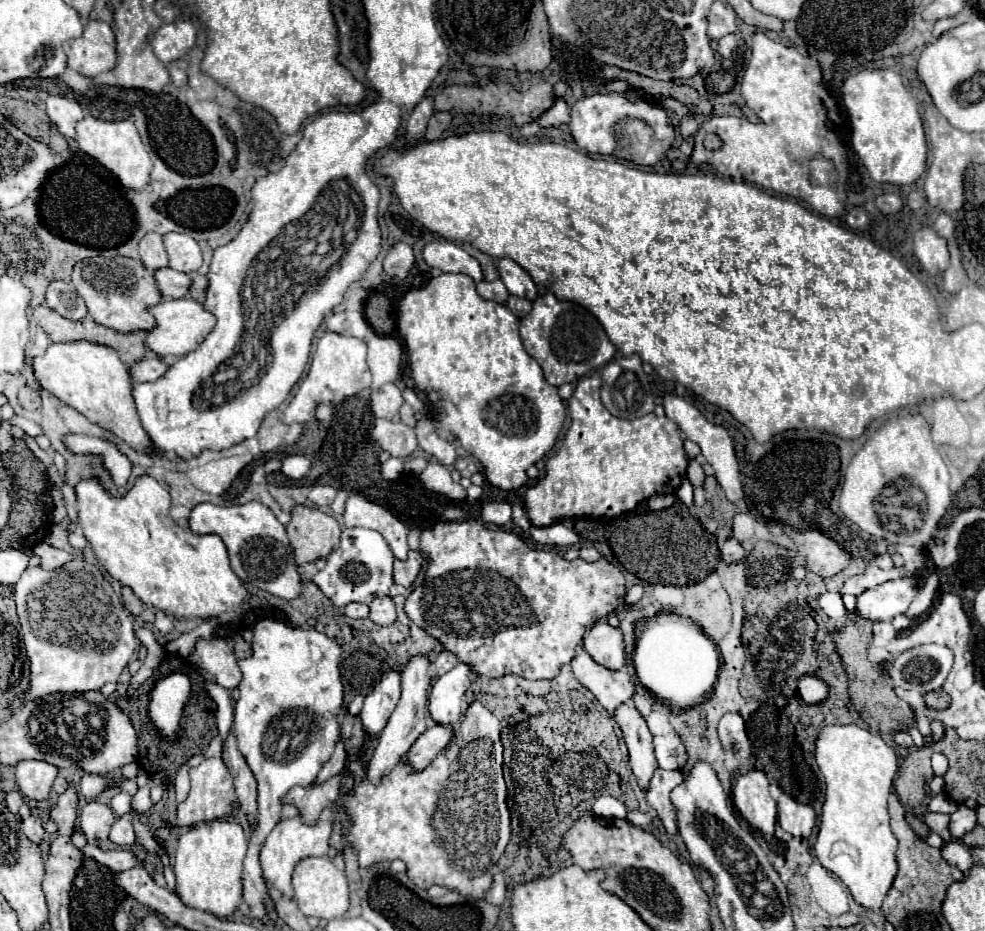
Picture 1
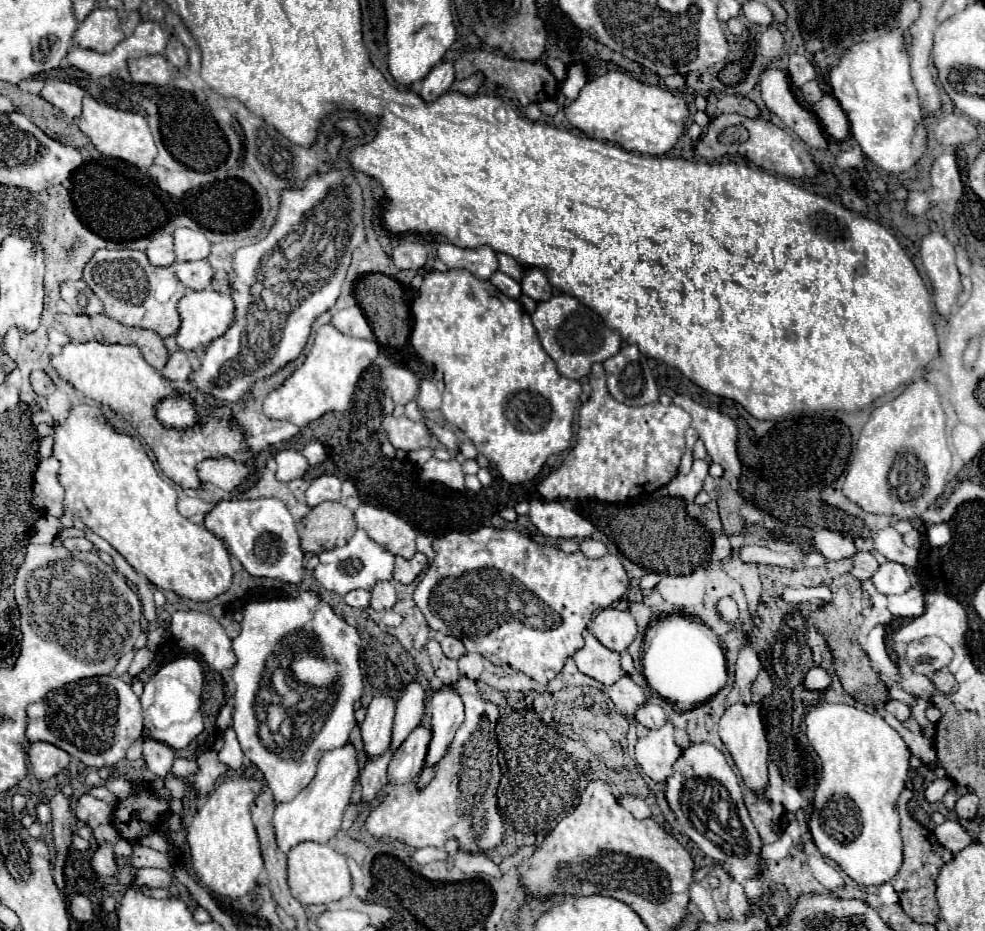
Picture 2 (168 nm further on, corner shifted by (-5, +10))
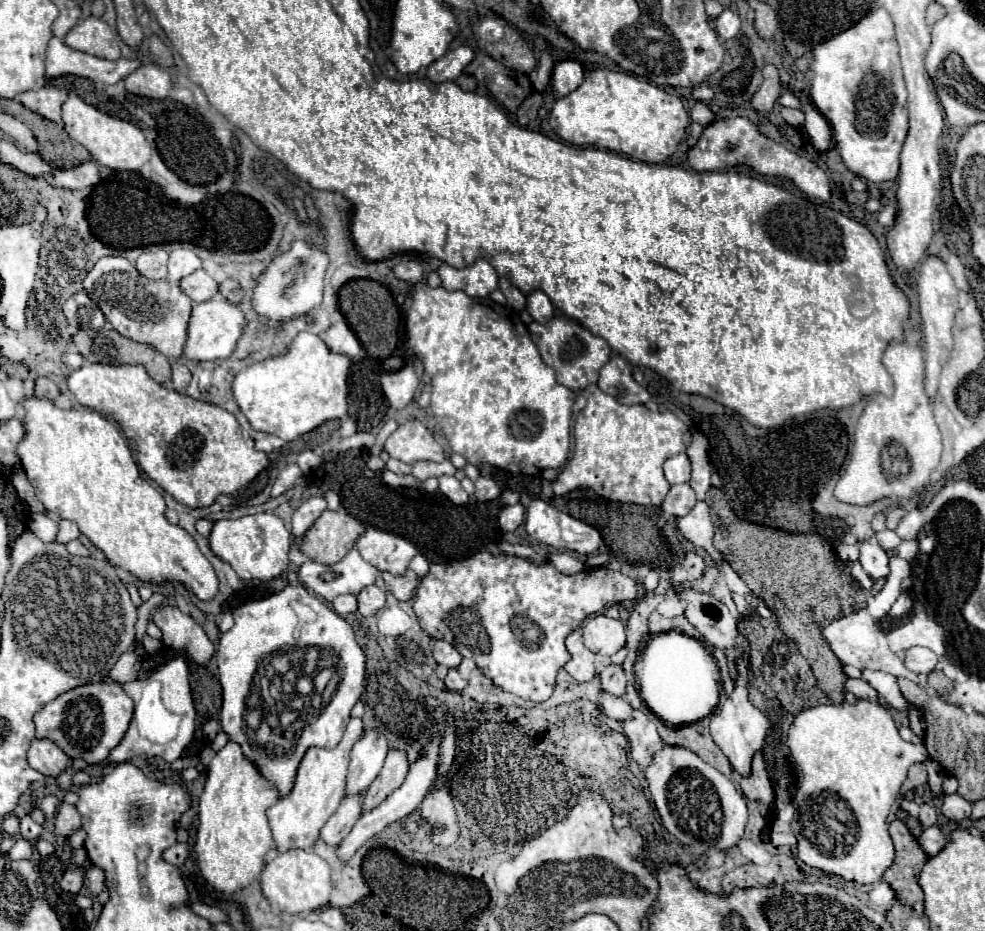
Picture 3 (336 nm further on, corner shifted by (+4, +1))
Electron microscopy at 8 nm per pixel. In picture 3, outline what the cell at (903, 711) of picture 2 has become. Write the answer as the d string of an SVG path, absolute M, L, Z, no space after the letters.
M848 678L846 680L846 690L852 692L854 696L858 696L858 698L868 700L868 702L878 702L878 692L868 682L864 682L864 680L852 680L852 678Z

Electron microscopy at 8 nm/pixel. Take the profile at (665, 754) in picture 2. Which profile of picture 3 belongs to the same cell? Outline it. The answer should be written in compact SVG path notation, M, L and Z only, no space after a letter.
M634 710L634 718L630 722L620 722L624 726L624 734L632 746L632 760L642 768L648 768L654 756L664 748L664 742L656 730L656 724L640 710Z

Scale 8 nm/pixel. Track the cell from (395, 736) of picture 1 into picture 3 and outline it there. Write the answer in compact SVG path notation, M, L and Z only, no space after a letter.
M362 794L346 796L340 804L340 808L330 816L330 820L324 824L320 838L326 844L338 846L352 830L356 820L362 816Z

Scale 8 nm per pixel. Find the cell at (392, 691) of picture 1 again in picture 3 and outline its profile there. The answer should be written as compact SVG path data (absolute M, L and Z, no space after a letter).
M380 728L364 730L360 740L354 744L350 754L350 768L348 768L348 786L346 792L362 794L378 776L384 758L388 752L388 740Z

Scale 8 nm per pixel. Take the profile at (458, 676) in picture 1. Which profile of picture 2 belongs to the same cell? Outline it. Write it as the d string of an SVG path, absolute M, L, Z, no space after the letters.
M439 687L431 699L431 735L433 737L425 757L425 767L415 779L415 785L419 785L419 789L427 787L427 781L435 777L435 765L447 753L455 731L463 723L463 717L465 717L463 701L459 699L457 691L449 687Z

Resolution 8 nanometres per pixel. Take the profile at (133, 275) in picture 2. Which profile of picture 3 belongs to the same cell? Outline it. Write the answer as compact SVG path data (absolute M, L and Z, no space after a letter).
M110 256L110 258L100 258L94 264L94 268L86 274L84 290L90 296L90 300L104 312L106 322L116 332L120 332L122 336L126 336L134 342L148 344L168 358L180 358L182 356L182 346L186 340L186 326L188 326L190 310L192 310L192 300L186 298L186 294L182 294L182 290L176 284L168 284L166 280L144 278L130 260L120 258L120 256Z

